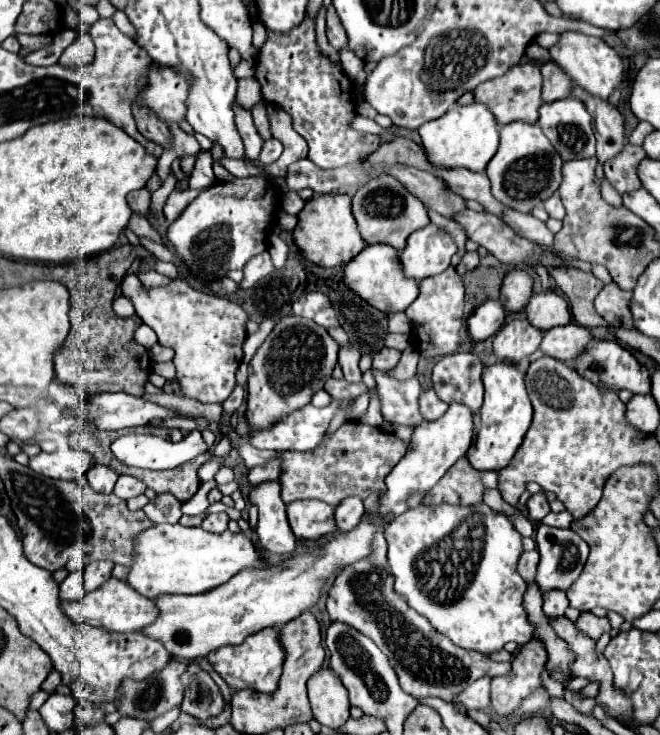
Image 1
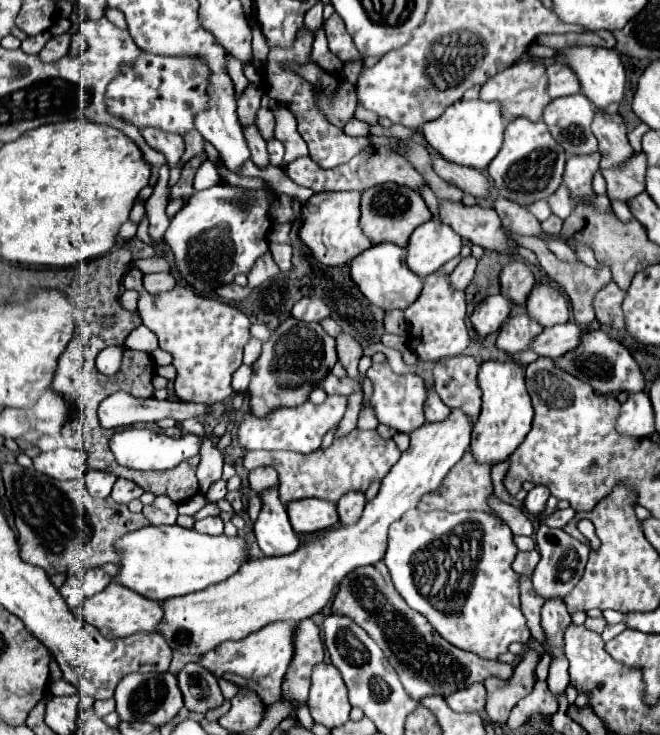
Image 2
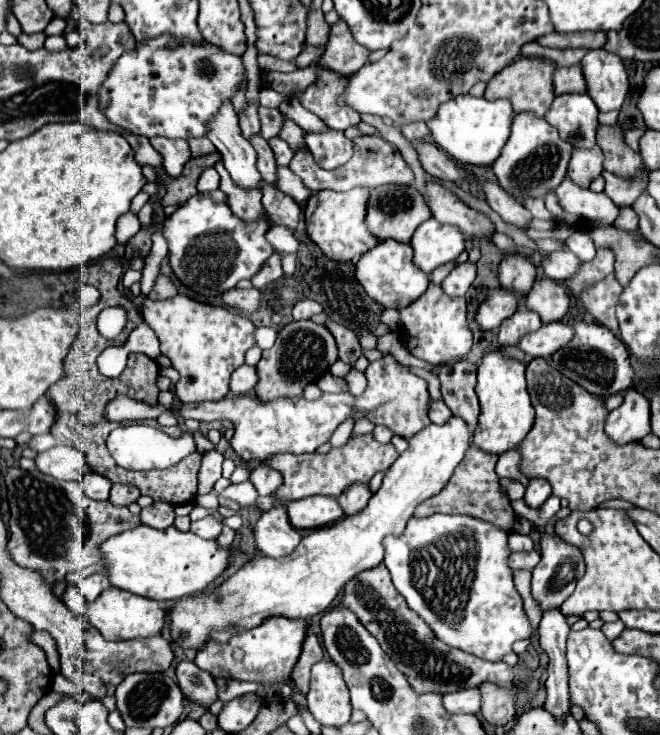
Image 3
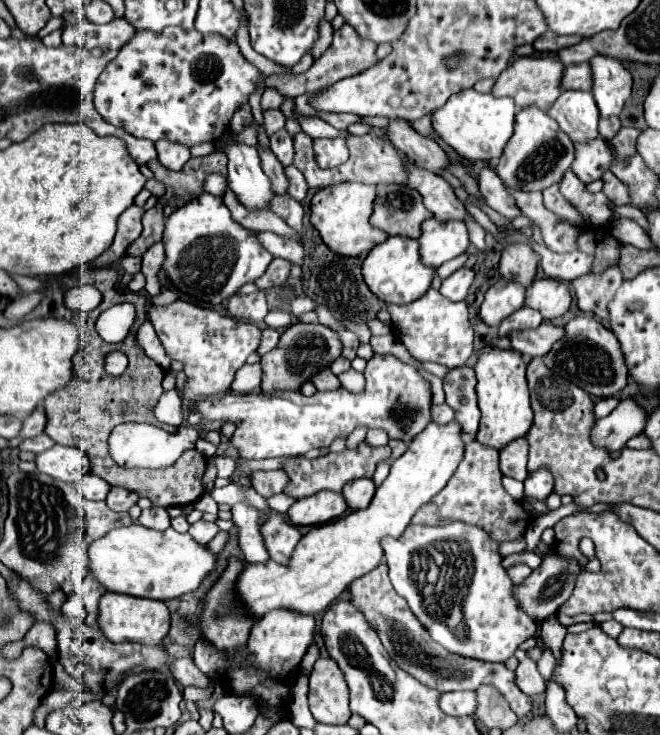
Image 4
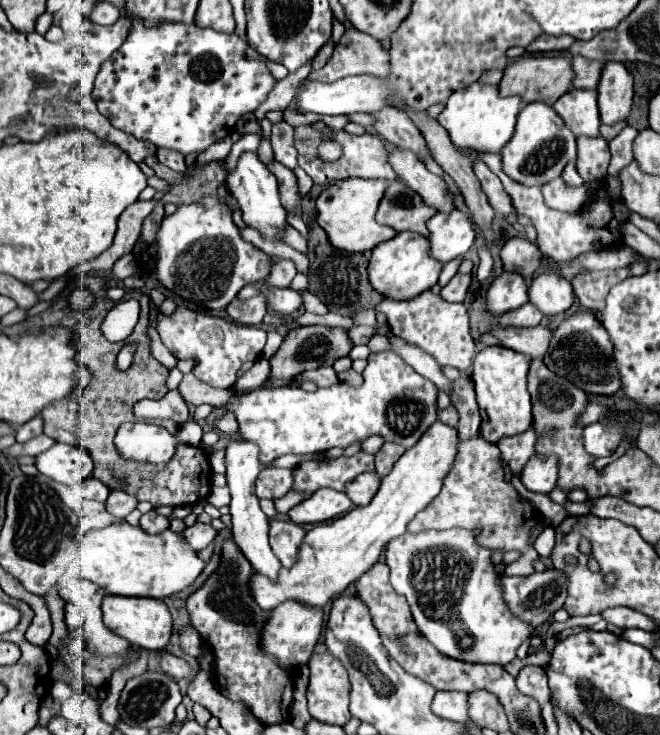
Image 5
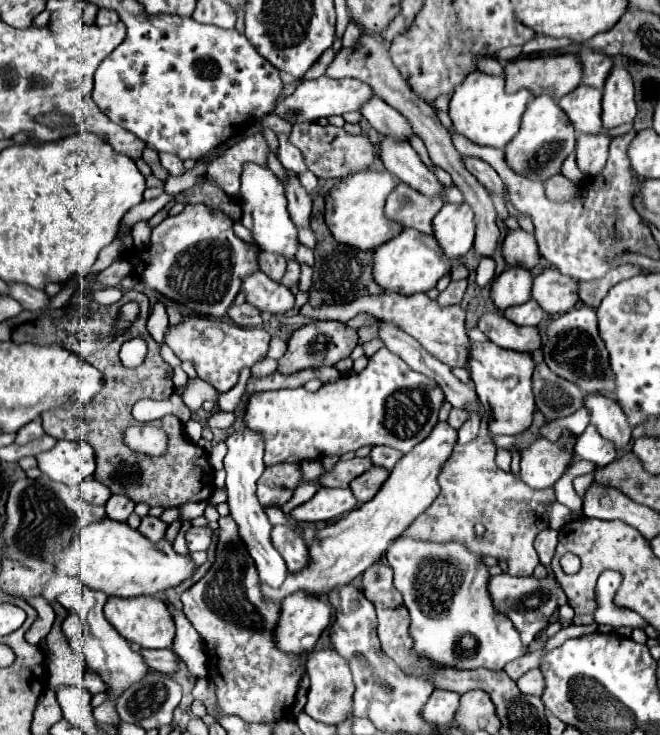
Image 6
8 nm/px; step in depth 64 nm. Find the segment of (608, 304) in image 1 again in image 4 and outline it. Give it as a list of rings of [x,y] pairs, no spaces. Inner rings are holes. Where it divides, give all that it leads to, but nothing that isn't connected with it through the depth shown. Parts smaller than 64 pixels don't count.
[[[614,266],[602,274],[584,274],[572,280],[572,288],[576,290],[578,306],[584,312],[590,312],[598,318],[606,328],[610,328],[608,320],[608,304],[616,290],[622,284],[622,272]]]

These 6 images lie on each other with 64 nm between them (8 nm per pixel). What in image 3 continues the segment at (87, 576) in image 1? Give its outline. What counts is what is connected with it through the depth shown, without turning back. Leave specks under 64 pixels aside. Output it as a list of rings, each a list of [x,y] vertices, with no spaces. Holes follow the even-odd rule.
[[[90,574],[88,578],[84,578],[84,580],[80,582],[82,596],[84,596],[88,602],[96,600],[96,598],[100,596],[100,592],[106,590],[106,588],[110,588],[110,584],[108,584],[108,576],[104,576],[104,574]]]

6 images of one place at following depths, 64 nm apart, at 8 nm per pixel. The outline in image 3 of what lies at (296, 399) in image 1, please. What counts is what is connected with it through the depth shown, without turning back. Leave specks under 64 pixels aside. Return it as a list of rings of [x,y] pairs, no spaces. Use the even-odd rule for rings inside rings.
[[[300,320],[300,322],[288,322],[280,332],[272,348],[262,352],[260,362],[256,364],[258,372],[258,384],[254,386],[258,400],[278,400],[280,396],[288,398],[300,398],[304,394],[304,388],[312,382],[316,382],[328,368],[338,360],[338,350],[334,336],[328,332],[328,328],[314,324],[312,320]]]

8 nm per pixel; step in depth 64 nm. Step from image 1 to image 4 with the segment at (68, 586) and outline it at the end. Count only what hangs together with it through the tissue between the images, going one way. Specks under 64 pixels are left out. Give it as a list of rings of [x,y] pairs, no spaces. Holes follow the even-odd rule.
[[[70,594],[70,596],[66,598],[66,602],[62,604],[62,612],[64,612],[64,616],[78,618],[78,620],[86,620],[84,602],[82,602],[80,596],[76,596],[76,594]]]

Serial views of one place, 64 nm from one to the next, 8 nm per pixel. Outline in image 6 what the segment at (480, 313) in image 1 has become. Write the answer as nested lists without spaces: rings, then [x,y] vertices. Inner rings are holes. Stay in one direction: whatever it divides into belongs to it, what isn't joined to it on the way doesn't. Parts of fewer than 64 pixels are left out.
[[[506,268],[490,288],[490,298],[498,310],[528,302],[532,296],[532,276],[524,268]]]

